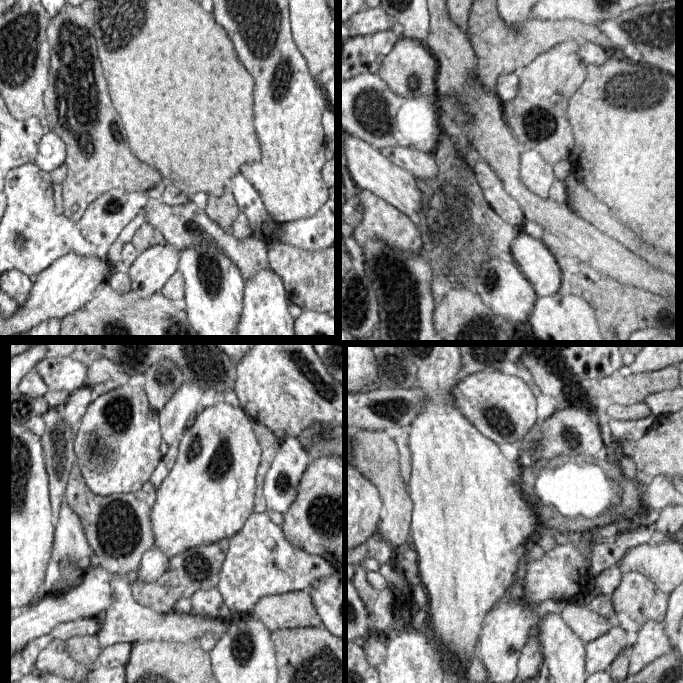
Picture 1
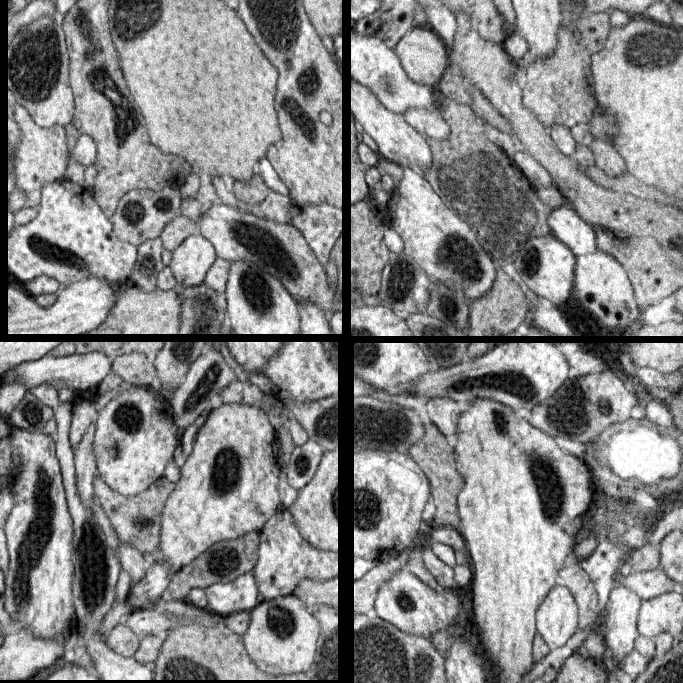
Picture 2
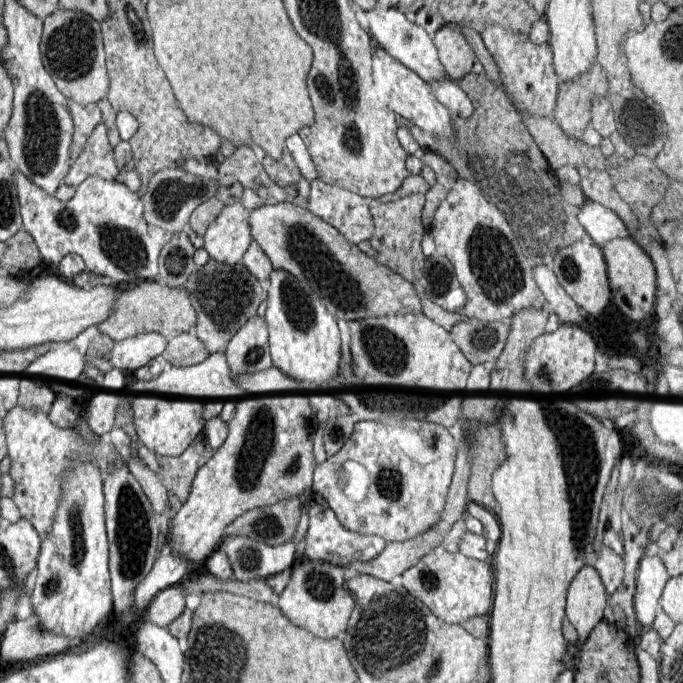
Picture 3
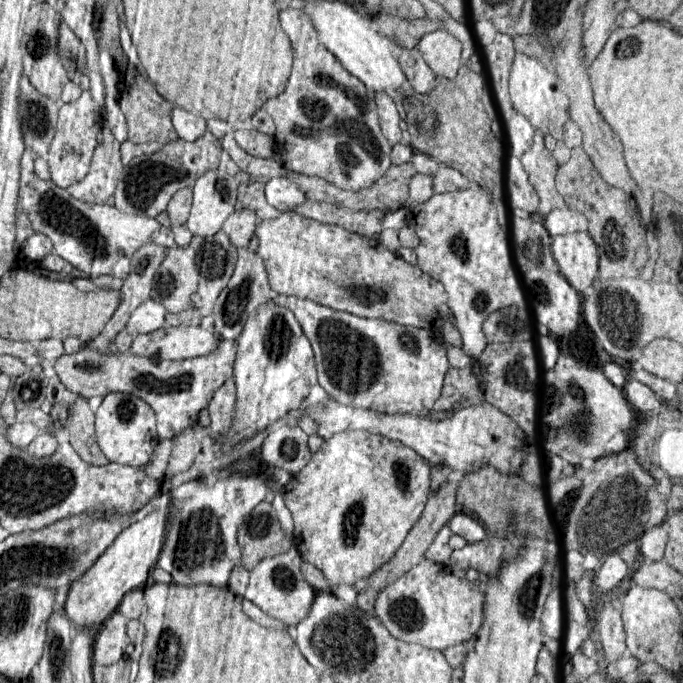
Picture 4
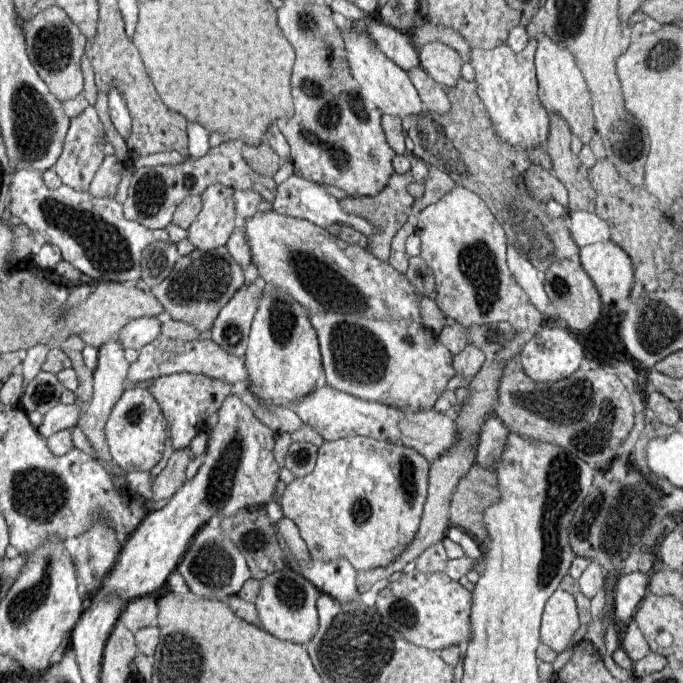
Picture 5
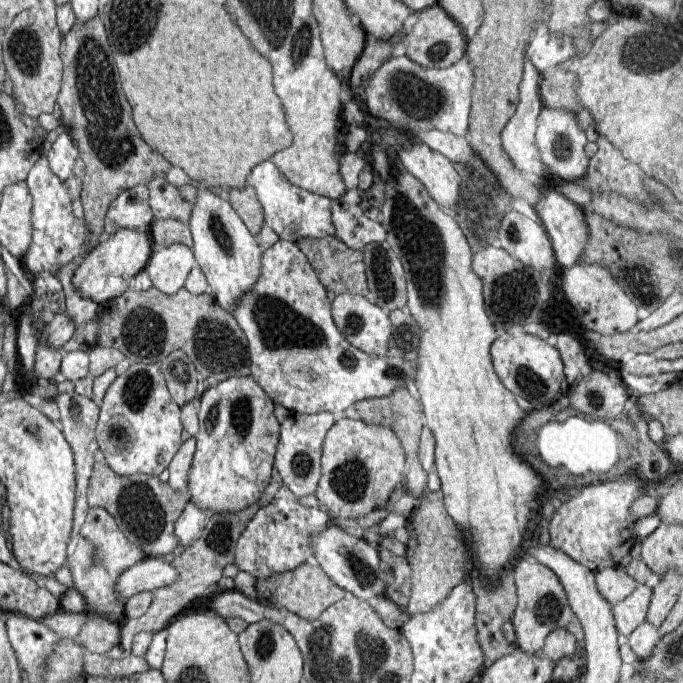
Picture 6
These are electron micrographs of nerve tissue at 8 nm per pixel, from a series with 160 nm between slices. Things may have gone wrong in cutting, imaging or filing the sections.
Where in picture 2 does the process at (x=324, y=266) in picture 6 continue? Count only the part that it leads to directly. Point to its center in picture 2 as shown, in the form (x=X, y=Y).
(x=361, y=254)

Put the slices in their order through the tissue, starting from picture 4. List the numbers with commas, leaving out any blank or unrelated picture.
4, 5, 3, 2, 1, 6

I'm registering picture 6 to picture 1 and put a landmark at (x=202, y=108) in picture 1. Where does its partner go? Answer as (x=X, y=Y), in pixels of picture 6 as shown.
(x=223, y=99)

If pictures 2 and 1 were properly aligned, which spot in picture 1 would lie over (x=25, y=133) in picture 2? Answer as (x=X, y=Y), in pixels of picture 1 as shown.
(x=4, y=125)

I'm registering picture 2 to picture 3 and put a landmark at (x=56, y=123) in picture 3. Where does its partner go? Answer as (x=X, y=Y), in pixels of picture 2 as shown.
(x=25, y=143)

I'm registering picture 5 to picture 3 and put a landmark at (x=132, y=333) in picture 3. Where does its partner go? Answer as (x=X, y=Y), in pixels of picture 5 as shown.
(x=108, y=322)

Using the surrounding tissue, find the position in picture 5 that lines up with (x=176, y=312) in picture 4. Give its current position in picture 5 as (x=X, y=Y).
(x=187, y=320)

